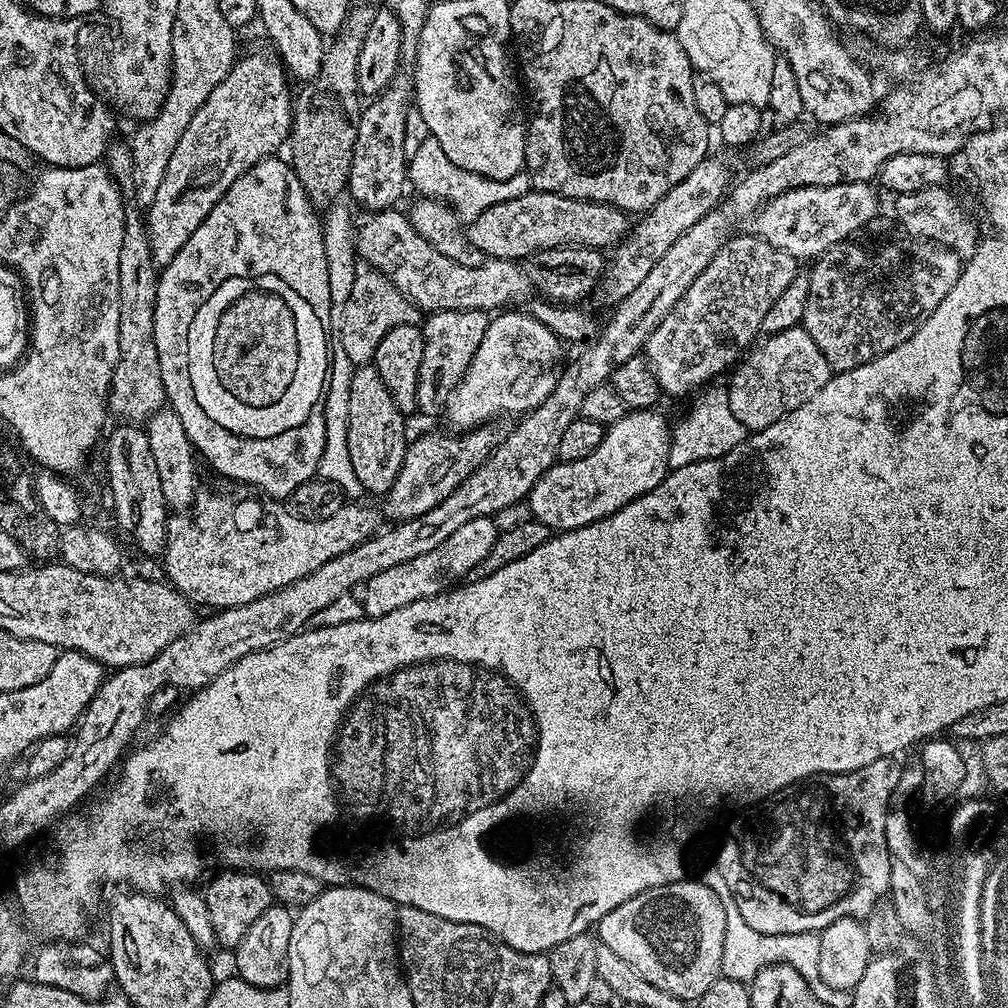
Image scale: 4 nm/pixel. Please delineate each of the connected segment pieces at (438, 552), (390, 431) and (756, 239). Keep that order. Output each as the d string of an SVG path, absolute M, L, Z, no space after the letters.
M493 517L474 518L474 522L466 522L466 526L454 530L454 534L450 534L450 538L442 542L442 546L421 554L419 558L410 558L410 562L390 566L390 570L382 570L382 574L374 574L374 578L370 578L362 588L363 615L371 618L390 614L390 610L410 606L410 602L449 591L457 582L463 581L474 570L474 566L478 566L478 562L486 558L486 554L490 554L490 546L494 546L497 535L498 529Z
M375 363L359 365L350 378L350 415L346 439L350 449L350 463L354 466L354 478L358 478L365 493L383 497L394 486L402 470L404 456L408 452L410 436L404 433L405 413L394 406L382 374Z
M733 235L722 245L644 344L643 355L658 378L661 393L695 393L719 372L727 373L757 339L766 310L782 298L786 286L798 275L796 257L770 246L761 236L747 235Z

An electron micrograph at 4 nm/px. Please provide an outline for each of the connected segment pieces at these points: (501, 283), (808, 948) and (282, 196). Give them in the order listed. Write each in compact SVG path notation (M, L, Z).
M400 210L361 211L355 217L355 240L359 259L390 278L390 282L394 282L394 286L398 286L398 290L414 301L424 314L442 310L491 313L508 305L519 305L516 304L519 300L527 301L534 292L530 278L515 260L488 258L482 266L461 266L448 254L438 254Z
M735 902L725 903L726 910L726 942L722 942L721 973L730 980L751 982L755 976L771 964L789 964L806 978L810 990L819 993L824 988L821 972L818 971L819 935L814 932L802 934L758 934L751 926L746 926L742 918L742 910L738 910Z
M268 157L256 163L235 180L234 185L215 204L202 224L194 230L188 242L159 273L158 294L154 306L154 336L158 351L158 366L162 370L162 386L167 403L182 418L182 427L200 428L200 424L216 424L196 397L192 384L192 324L210 297L228 284L260 284L260 280L276 280L288 292L292 286L315 288L315 280L328 283L328 267L324 252L321 217L309 201L309 196L294 174L291 165L281 157Z

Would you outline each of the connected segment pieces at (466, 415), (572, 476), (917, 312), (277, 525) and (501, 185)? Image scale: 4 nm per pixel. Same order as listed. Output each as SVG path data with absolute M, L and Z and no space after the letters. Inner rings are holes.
M504 310L493 315L470 370L466 370L464 380L458 382L448 399L446 417L456 427L453 429L478 428L492 422L495 416L531 412L546 402L560 377L560 347L562 341L524 310Z
M641 408L639 410L628 410L618 422L607 425L604 429L602 442L586 458L578 458L578 462L566 462L560 460L552 465L538 482L530 490L526 498L528 511L531 519L542 522L549 530L557 533L569 532L582 526L590 526L590 522L598 522L634 502L634 498L642 498L658 482L662 482L670 471L668 459L670 458L670 442L672 441L672 428L670 420L660 413L660 410Z
M903 239L888 240L885 244L872 244L869 248L864 244L852 244L856 242L835 244L834 247L827 248L824 253L815 257L813 264L816 265L813 266L812 272L807 273L808 293L806 294L806 314L802 327L808 331L810 338L814 338L814 346L818 346L818 350L822 350L822 354L828 365L831 366L833 373L849 372L890 350L894 350L894 346L902 346L902 342L906 342L906 338L915 334L920 323L935 310L938 302L942 302L942 298L946 298L946 294L950 294L950 290L954 290L954 282L958 282L960 277L962 257L948 248L943 248L941 244L933 244L931 240Z
M229 488L229 492L197 491L190 514L167 517L163 575L193 605L205 604L212 608L208 610L242 606L290 586L298 578L314 574L318 566L326 566L330 558L366 542L381 527L381 513L356 504L360 502L345 503L338 514L325 520L307 520L255 488Z
M425 135L420 145L411 149L408 158L408 184L420 191L421 197L429 200L438 200L450 206L453 213L456 212L464 219L471 222L482 214L490 206L498 206L498 202L506 202L510 198L518 198L522 194L533 191L532 179L528 177L527 171L521 170L514 174L514 178L505 180L491 180L485 176L479 176L473 172L462 170L446 158L446 153L437 142L436 137Z

